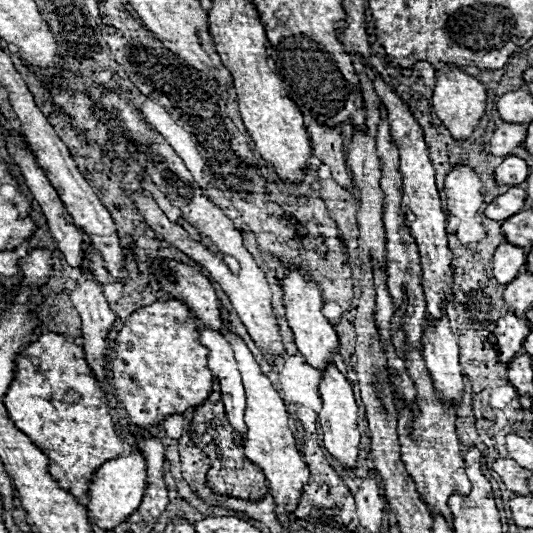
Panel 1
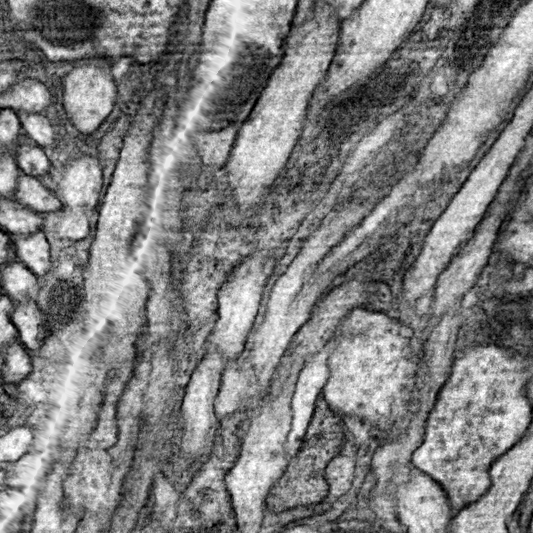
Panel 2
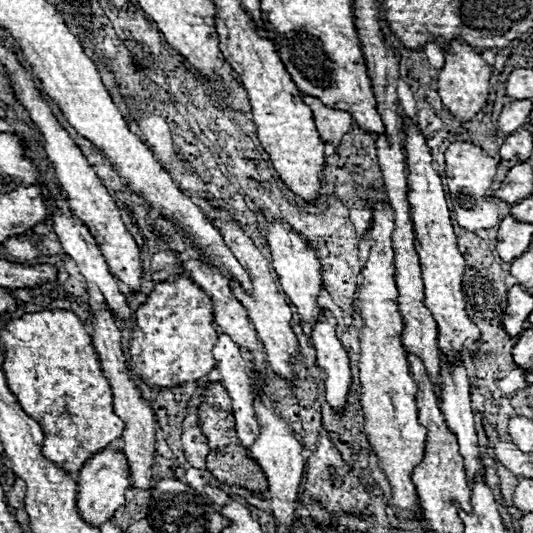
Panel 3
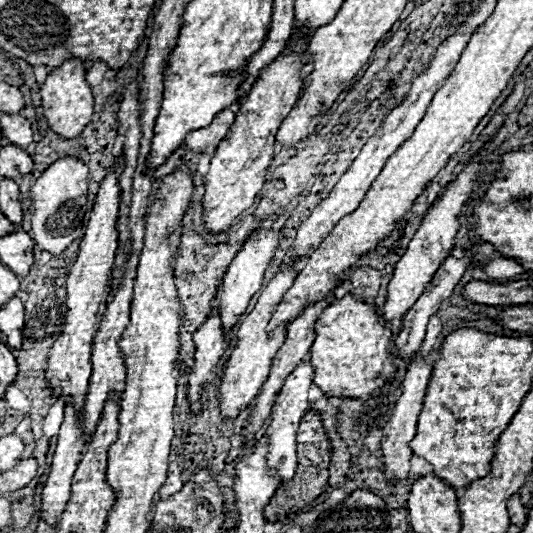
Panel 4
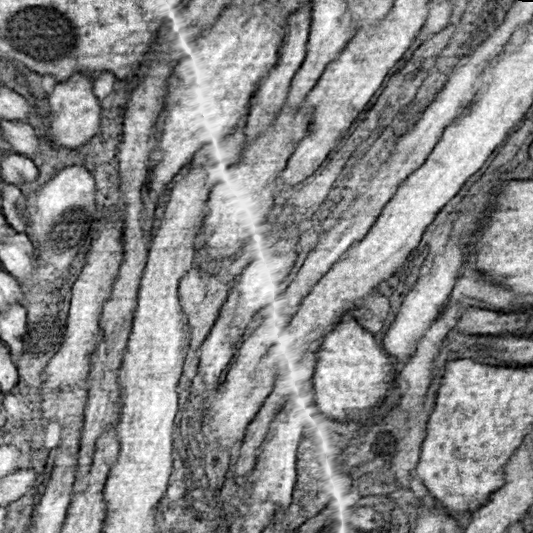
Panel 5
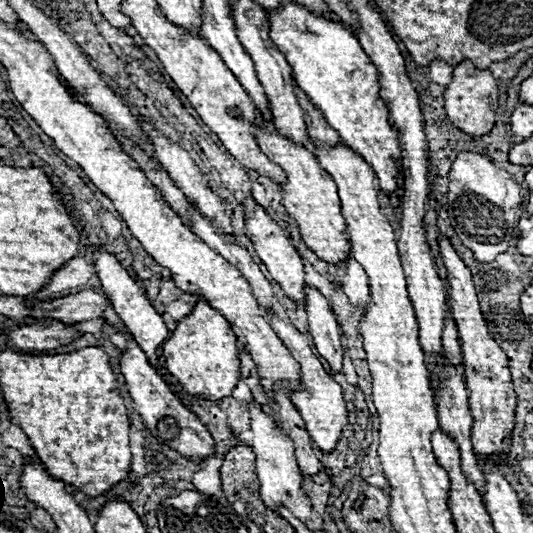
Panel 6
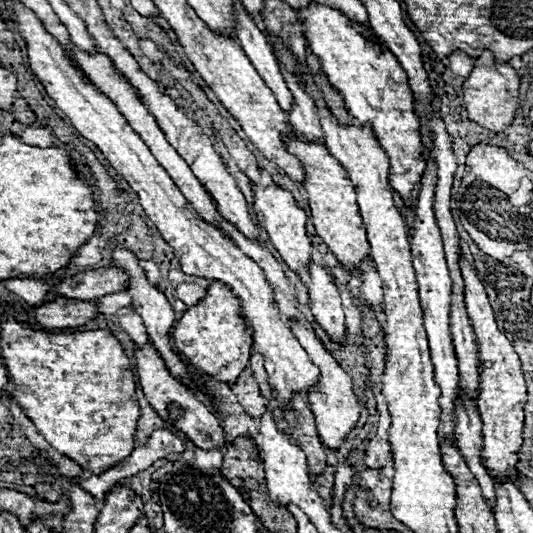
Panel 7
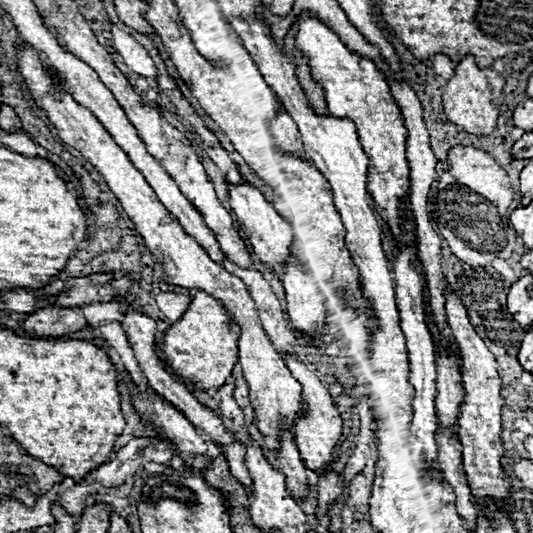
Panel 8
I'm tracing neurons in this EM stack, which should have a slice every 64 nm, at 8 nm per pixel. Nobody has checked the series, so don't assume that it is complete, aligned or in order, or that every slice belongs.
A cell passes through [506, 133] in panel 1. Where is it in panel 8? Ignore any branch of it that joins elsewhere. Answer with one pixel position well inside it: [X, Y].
[531, 112]

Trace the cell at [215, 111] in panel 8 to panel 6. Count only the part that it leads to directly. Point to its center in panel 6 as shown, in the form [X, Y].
[199, 71]

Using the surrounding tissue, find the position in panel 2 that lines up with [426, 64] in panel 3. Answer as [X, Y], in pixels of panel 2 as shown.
[125, 77]

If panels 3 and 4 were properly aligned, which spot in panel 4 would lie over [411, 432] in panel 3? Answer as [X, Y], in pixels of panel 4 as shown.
[120, 450]

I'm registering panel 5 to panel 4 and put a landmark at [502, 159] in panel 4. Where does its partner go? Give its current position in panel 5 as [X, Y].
[512, 189]

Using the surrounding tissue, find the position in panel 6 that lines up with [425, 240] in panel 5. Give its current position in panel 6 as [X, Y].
[123, 226]

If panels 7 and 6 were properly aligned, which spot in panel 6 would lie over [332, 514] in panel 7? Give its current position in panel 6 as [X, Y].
[330, 526]

